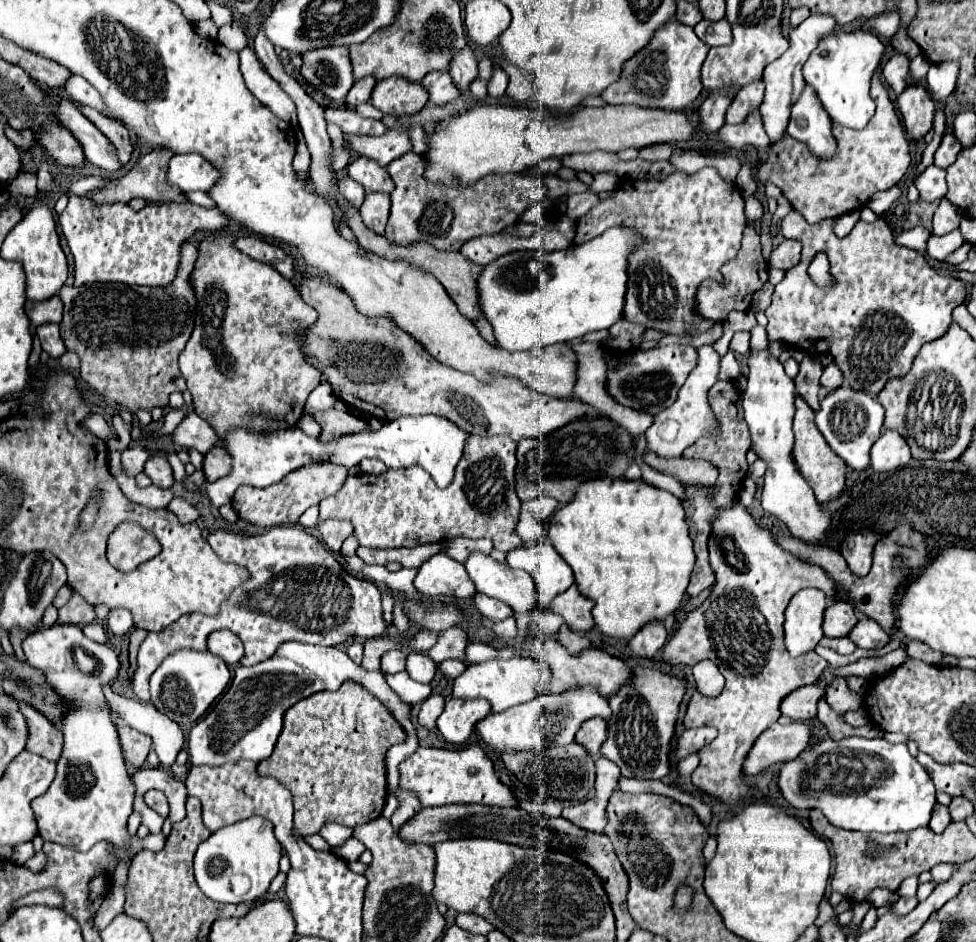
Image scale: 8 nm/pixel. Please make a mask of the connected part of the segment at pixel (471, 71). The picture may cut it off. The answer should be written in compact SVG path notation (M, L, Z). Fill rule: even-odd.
M466 48L464 52L458 52L458 56L454 56L450 64L450 76L462 92L468 90L468 86L478 78L478 58L472 50Z

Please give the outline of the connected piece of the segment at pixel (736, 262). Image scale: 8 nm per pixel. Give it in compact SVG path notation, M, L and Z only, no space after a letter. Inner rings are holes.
M746 226L742 248L738 256L730 264L726 264L726 268L722 268L722 276L722 284L716 280L704 280L702 288L698 288L698 312L716 322L724 322L730 310L748 310L752 294L756 292L756 288L762 288L762 284L768 280L768 264L762 256L760 234L754 230L754 226Z

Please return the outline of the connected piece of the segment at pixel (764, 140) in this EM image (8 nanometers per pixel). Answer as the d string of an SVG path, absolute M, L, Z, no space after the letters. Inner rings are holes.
M758 108L752 110L742 124L722 126L718 130L718 140L724 142L730 148L754 146L760 160L766 158L766 148L770 144L766 132L764 132L764 124L762 124L762 116L760 116L760 110Z

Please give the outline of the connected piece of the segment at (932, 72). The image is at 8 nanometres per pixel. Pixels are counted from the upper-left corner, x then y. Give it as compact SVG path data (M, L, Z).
M954 62L930 64L928 76L926 76L926 90L936 102L944 102L954 90L956 76L958 76L958 64Z

